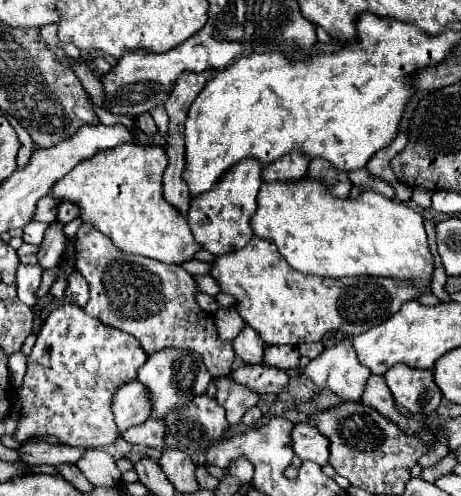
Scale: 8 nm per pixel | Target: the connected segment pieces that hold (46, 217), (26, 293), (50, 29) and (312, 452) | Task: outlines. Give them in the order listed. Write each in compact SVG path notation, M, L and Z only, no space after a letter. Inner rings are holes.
M44 196L38 204L36 204L36 212L34 212L34 218L32 220L36 220L36 222L46 222L46 224L50 224L50 222L54 222L56 220L56 202L54 202L54 198L52 196Z
M20 264L18 266L18 300L24 302L26 306L34 308L38 302L38 286L40 286L40 278L42 278L42 268L40 266L26 266Z
M48 24L40 29L40 36L47 44L55 44L56 46L64 49L65 47L60 44L57 37L58 26L56 24Z
M308 422L296 424L292 430L292 440L294 440L294 454L300 460L310 460L320 466L328 464L330 440L324 434L320 434L312 424Z

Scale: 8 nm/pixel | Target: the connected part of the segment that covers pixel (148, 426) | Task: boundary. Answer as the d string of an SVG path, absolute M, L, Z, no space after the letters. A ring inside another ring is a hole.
M150 418L136 428L128 428L122 434L122 438L130 444L144 444L144 446L152 446L152 448L162 448L164 446L164 432L166 432L166 426L162 422Z

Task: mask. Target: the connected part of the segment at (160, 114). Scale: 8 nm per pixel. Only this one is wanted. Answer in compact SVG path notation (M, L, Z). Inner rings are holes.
M158 105L156 108L153 108L150 111L150 114L156 124L158 132L164 136L164 138L168 138L168 123L169 118L168 114L164 108L164 105Z

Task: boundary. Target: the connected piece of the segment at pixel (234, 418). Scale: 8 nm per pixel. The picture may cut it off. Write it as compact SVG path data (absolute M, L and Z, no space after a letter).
M224 376L214 380L216 384L216 400L218 404L226 410L226 414L230 416L230 424L238 426L242 422L242 416L258 404L260 394L254 394L250 388L234 382L232 376Z

